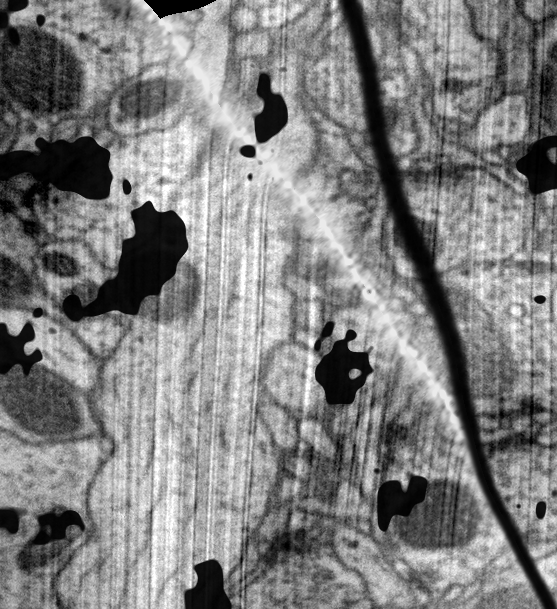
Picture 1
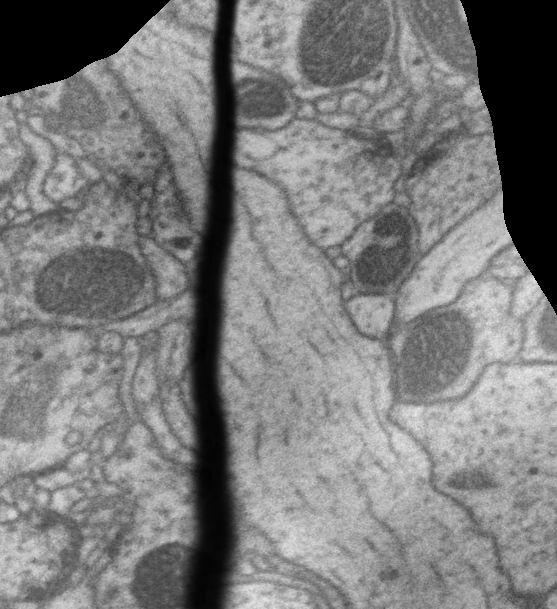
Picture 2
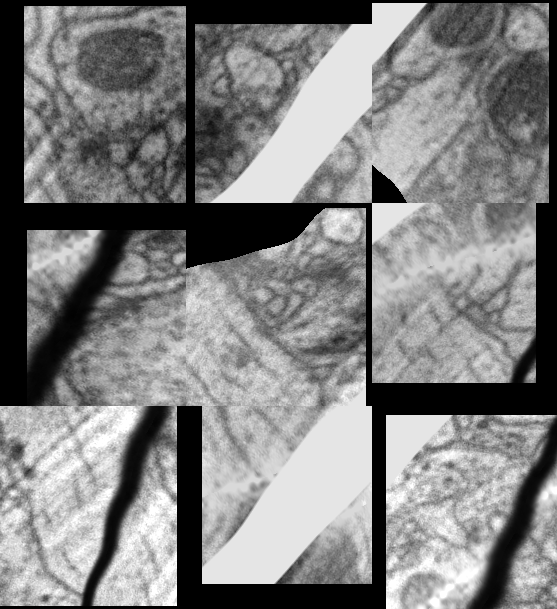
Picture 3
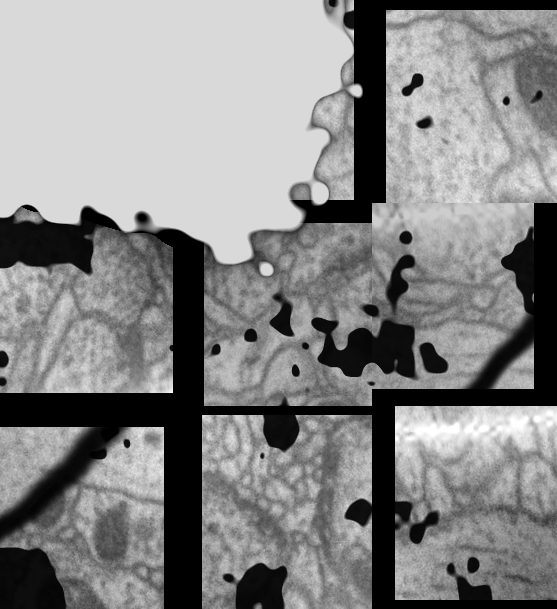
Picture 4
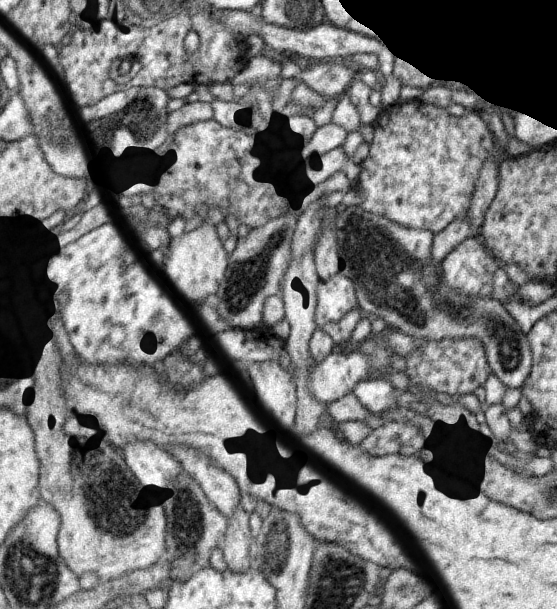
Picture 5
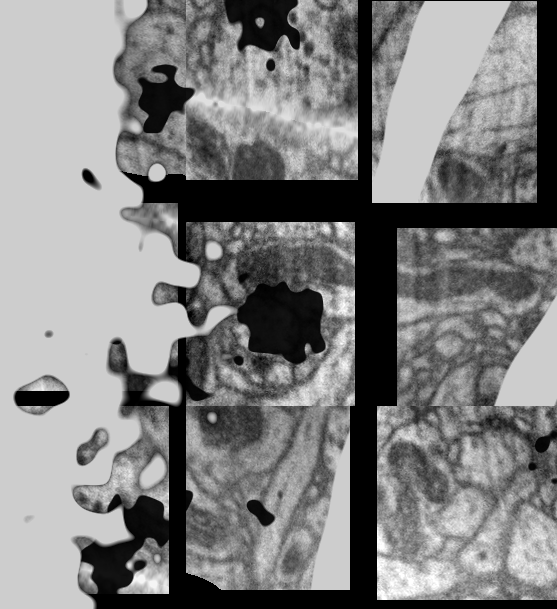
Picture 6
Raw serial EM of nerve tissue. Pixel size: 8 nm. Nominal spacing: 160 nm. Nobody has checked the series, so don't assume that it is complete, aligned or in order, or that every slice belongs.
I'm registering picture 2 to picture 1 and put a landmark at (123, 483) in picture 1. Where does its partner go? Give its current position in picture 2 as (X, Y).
(391, 448)

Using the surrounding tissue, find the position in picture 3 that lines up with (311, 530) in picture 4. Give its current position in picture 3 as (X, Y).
(121, 299)

